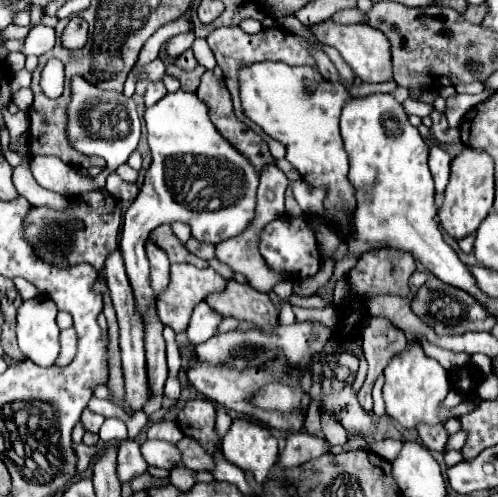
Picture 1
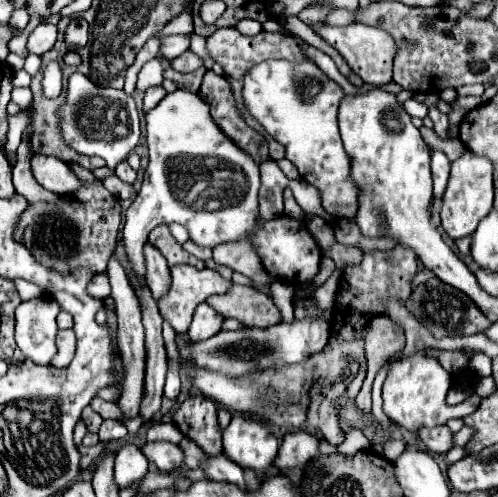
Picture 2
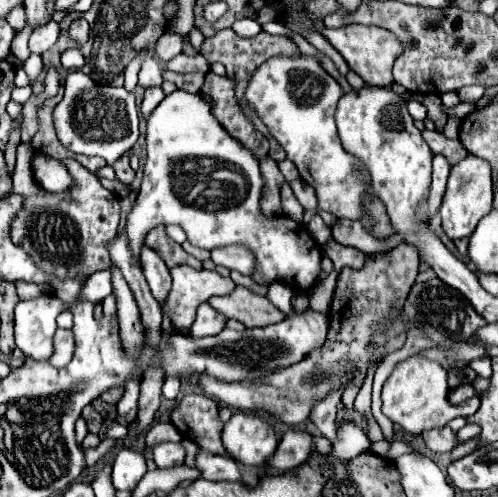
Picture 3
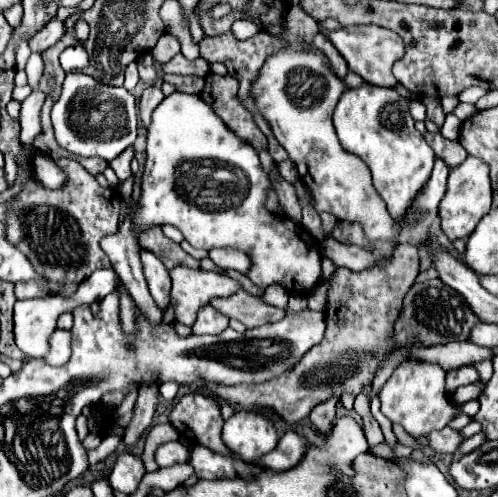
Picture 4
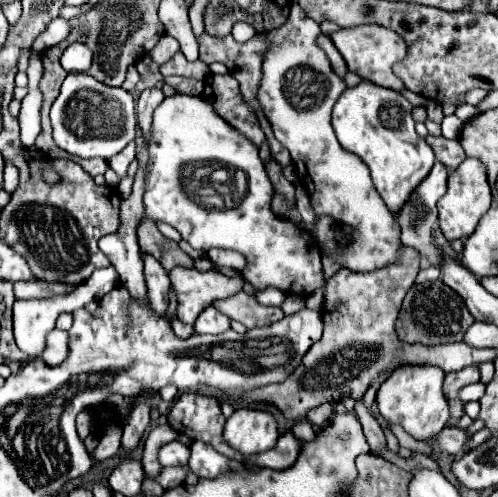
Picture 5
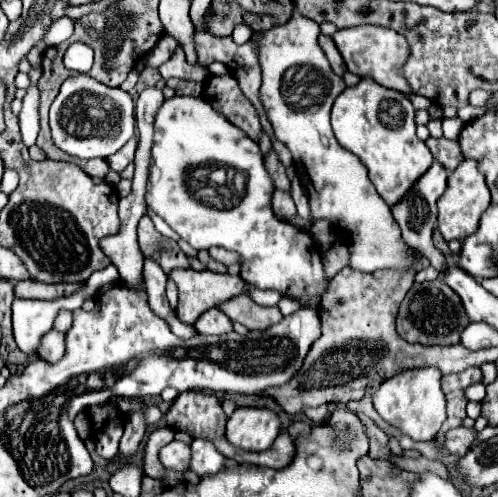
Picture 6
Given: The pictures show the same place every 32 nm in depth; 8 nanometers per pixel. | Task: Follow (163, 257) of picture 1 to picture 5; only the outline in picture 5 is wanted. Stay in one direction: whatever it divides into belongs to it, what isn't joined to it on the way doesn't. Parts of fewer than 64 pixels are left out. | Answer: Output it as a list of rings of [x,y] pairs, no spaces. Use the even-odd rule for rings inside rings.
[[[142,254],[142,260],[144,260],[144,276],[152,308],[160,312],[160,316],[164,316],[168,310],[168,290],[170,290],[168,272],[152,254]]]

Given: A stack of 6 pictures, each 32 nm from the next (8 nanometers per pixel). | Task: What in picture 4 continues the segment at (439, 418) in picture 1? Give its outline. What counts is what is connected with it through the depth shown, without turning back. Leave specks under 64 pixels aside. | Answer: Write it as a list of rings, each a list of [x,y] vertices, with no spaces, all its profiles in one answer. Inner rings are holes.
[[[416,358],[404,360],[392,372],[388,382],[382,386],[382,392],[380,392],[382,414],[386,418],[390,418],[392,422],[400,424],[414,438],[420,438],[432,430],[444,428],[457,412],[474,417],[480,408],[479,401],[470,400],[456,409],[454,404],[448,400],[444,378],[446,378],[446,372],[438,364],[432,364],[426,360],[416,360]]]

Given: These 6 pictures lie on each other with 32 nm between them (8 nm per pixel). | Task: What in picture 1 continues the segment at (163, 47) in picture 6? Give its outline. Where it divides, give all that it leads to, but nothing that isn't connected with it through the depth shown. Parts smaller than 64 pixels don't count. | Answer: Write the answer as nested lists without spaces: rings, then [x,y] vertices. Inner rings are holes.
[[[192,32],[178,34],[178,36],[174,36],[174,38],[168,40],[166,52],[168,52],[170,56],[180,56],[182,52],[186,52],[186,50],[192,48],[192,42],[194,42],[194,34],[192,34]]]

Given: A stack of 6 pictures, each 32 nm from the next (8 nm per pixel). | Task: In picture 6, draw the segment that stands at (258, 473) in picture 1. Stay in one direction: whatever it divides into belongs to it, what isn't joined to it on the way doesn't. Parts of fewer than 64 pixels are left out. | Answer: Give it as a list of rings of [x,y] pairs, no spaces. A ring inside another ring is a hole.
[[[236,408],[226,424],[226,440],[246,452],[272,448],[278,432],[278,416],[266,408]]]

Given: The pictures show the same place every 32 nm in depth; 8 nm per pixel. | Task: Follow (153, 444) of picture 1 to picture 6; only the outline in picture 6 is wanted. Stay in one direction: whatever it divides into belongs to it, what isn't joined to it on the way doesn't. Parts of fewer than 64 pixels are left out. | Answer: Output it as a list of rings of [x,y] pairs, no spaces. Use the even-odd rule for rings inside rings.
[[[172,440],[160,450],[160,462],[164,468],[174,468],[174,470],[188,470],[190,462],[190,446],[178,440]]]

